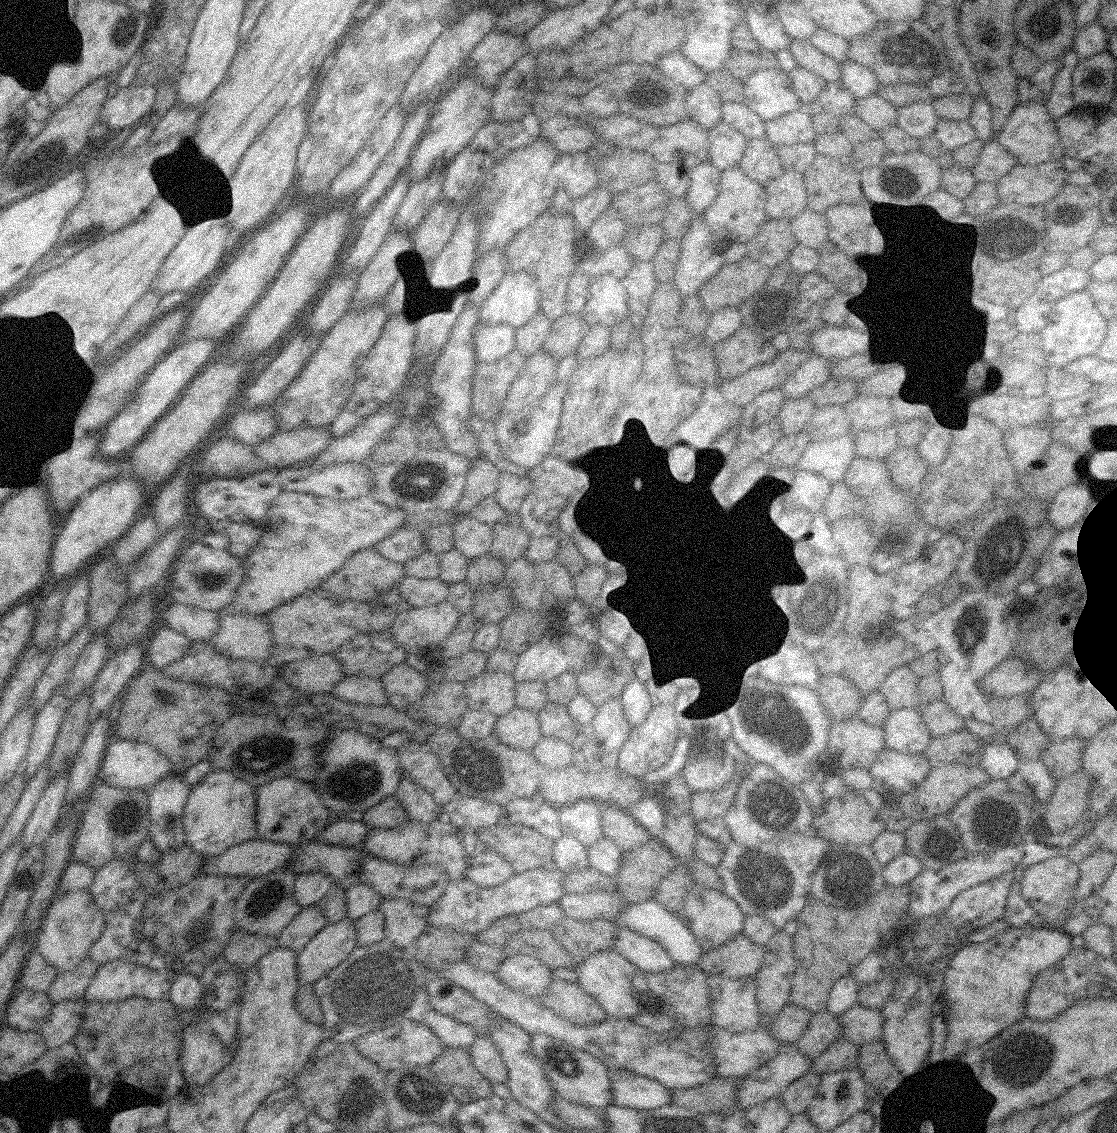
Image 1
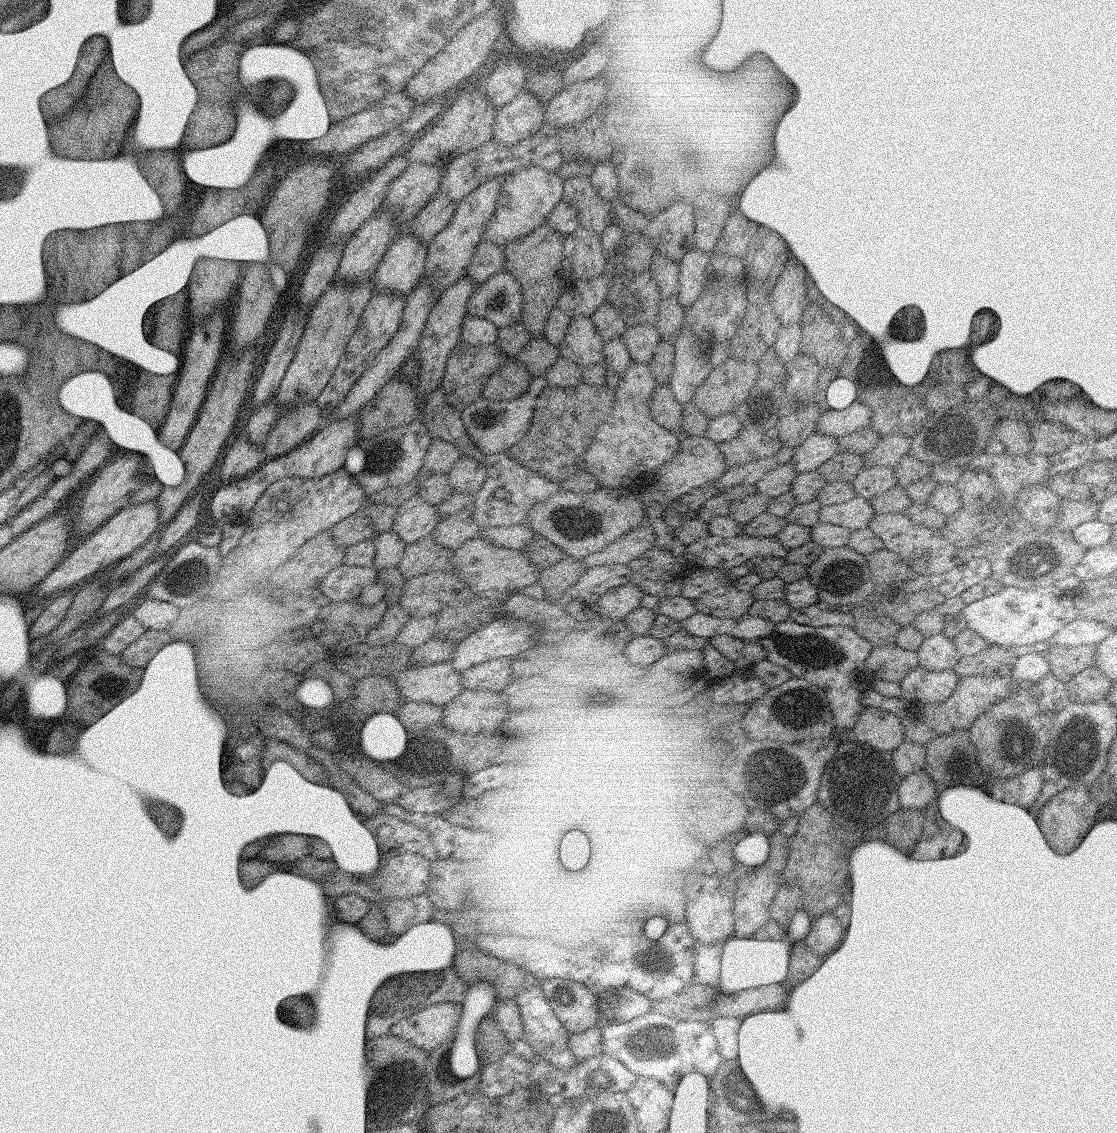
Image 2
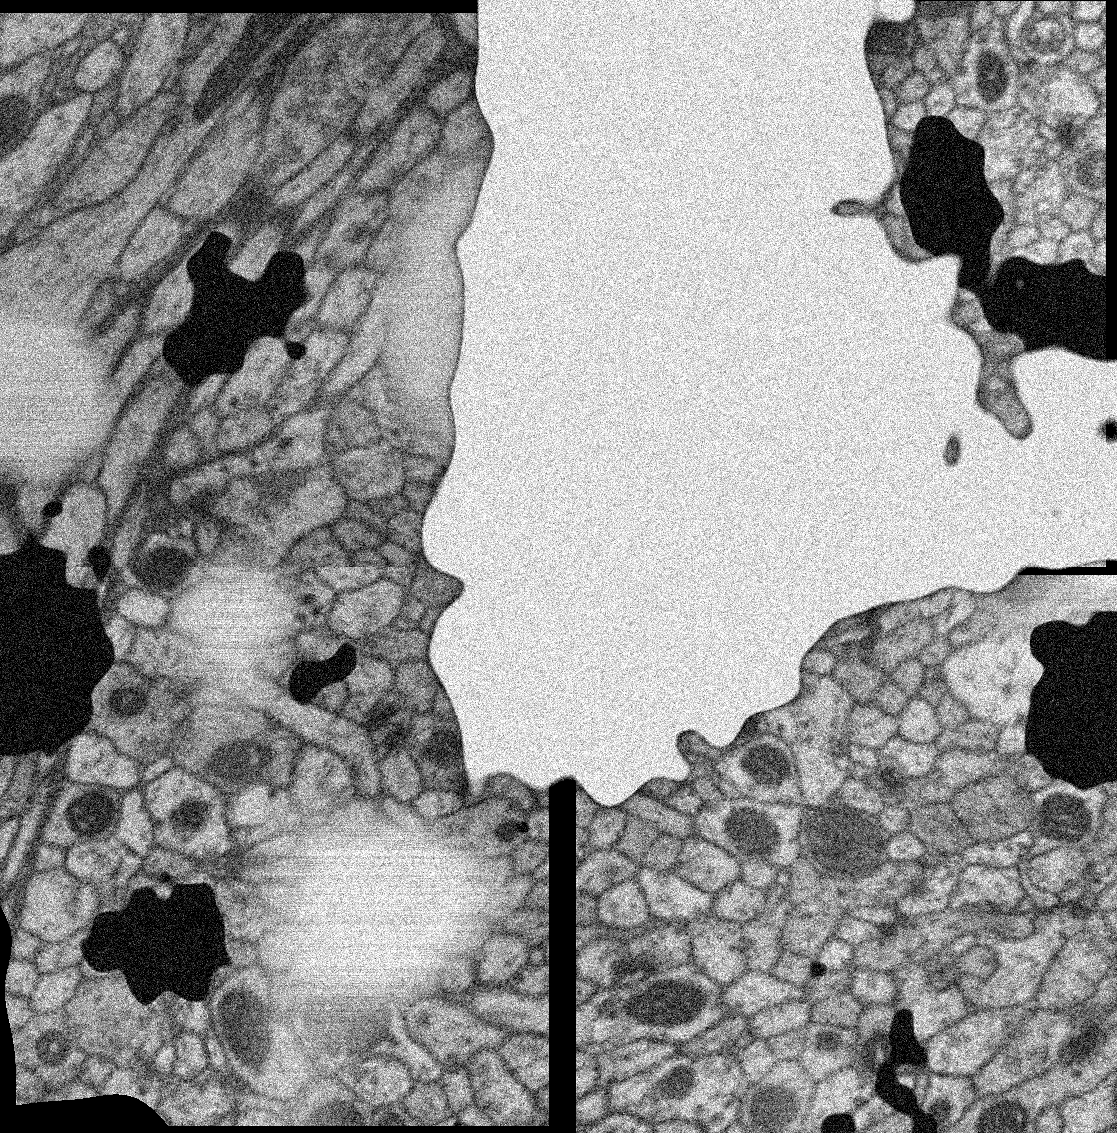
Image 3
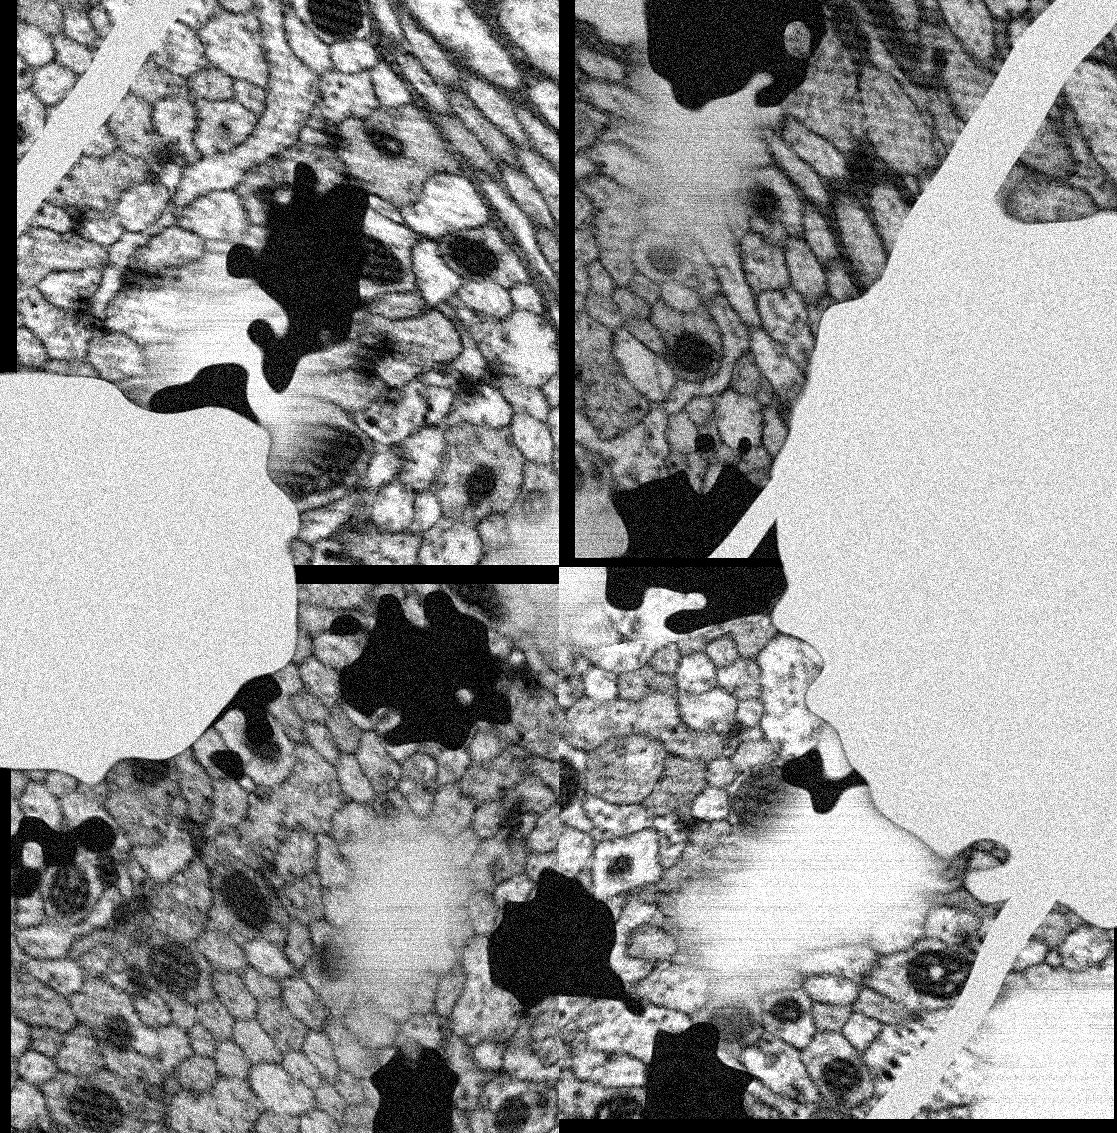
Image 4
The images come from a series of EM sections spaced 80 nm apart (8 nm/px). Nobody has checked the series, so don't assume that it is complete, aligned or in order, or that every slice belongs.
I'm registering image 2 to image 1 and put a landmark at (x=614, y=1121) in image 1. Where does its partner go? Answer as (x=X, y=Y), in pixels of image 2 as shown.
(x=599, y=1038)

